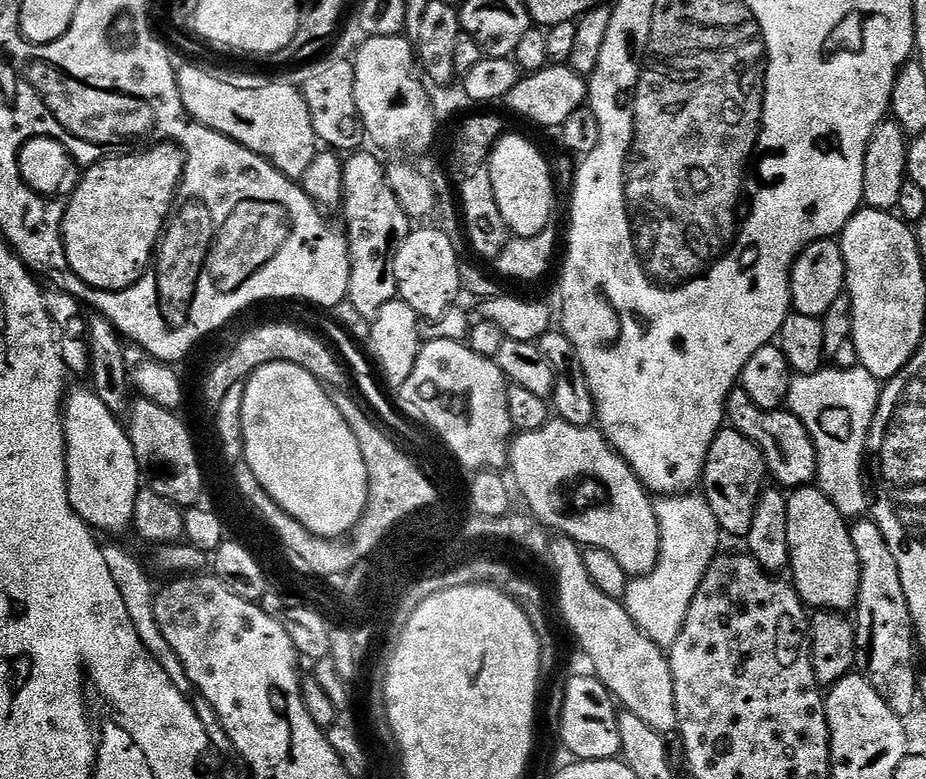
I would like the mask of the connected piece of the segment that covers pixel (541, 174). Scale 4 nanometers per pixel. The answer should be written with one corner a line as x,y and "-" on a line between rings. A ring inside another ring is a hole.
502,135
491,149
486,171
490,174
490,182
494,182
494,198
498,198
498,210
502,210
502,218
506,218
506,226
513,237
530,238
553,223
552,172
548,169
543,154
526,137

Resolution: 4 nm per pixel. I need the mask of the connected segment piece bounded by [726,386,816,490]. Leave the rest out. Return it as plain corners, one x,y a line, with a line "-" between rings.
737,386
728,396
727,423
738,434
750,438
762,450
766,472
784,490
807,488
816,479
816,447
802,422
791,410
767,412
750,402
744,389

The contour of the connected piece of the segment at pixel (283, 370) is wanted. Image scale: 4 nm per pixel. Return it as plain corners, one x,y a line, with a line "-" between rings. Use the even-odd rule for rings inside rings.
267,364
259,368
253,376
249,376
244,384
240,422
245,440
243,460
250,466
254,478
258,478
262,490
266,490
268,497
285,514
298,521
314,535
321,536
324,540
347,537
359,520
364,517
364,510
368,507
368,475
366,474
366,462
362,458
362,450
358,450
358,438
354,438
354,430
350,430
350,426
346,426
346,418
342,418
342,414
338,414
338,406
334,406
329,389
316,380
314,374
310,374
304,369
302,364

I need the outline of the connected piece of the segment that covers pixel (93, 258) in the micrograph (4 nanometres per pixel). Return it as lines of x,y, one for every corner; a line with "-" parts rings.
158,142
150,147
152,148
138,154
130,154
131,152
128,152
109,159
101,160
101,162
97,162
94,165
87,167
84,172
85,175
72,194
72,198
66,202
62,230
63,248
66,250
67,261
70,262
72,272
75,273
85,285
96,291
120,292
137,284
138,281
141,280
153,261
155,250
159,245
168,218
171,215
171,210
175,205
176,193
179,191
179,184
184,175
184,153
182,153
179,145
171,142

